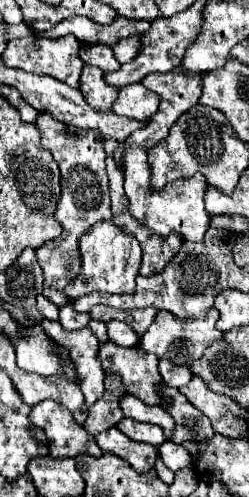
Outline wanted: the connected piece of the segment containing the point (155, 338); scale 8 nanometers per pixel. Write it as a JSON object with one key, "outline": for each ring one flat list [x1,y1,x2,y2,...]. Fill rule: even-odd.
{"outline":[[210,308,206,318,202,318,202,320,182,320,182,318,172,316,170,312,160,310,156,314,156,320,150,324,148,332,140,338,140,346,146,352,156,354,158,358,168,358,174,364,184,364,186,368,190,368,192,362,198,360,210,344,224,338,224,332,216,328,218,318,220,318,220,312,216,312,216,308]]}

